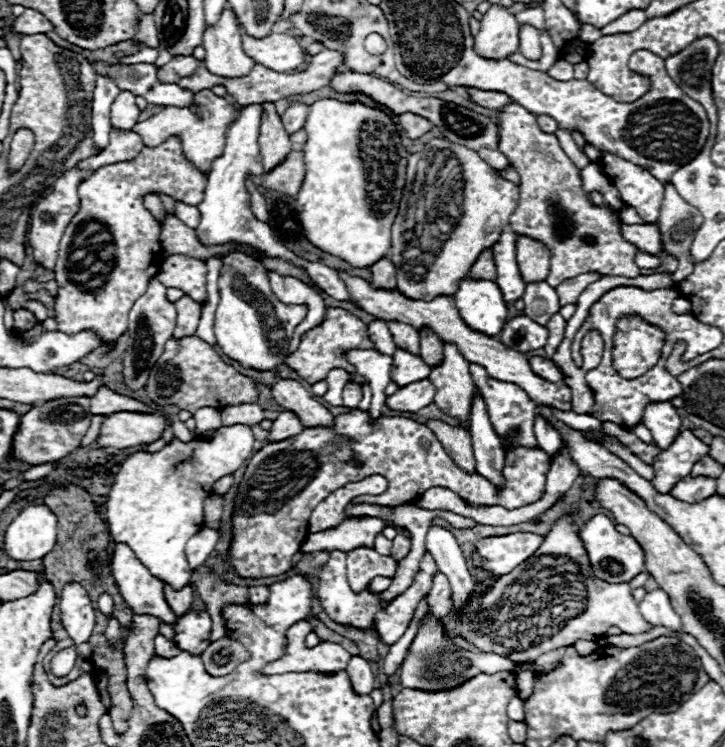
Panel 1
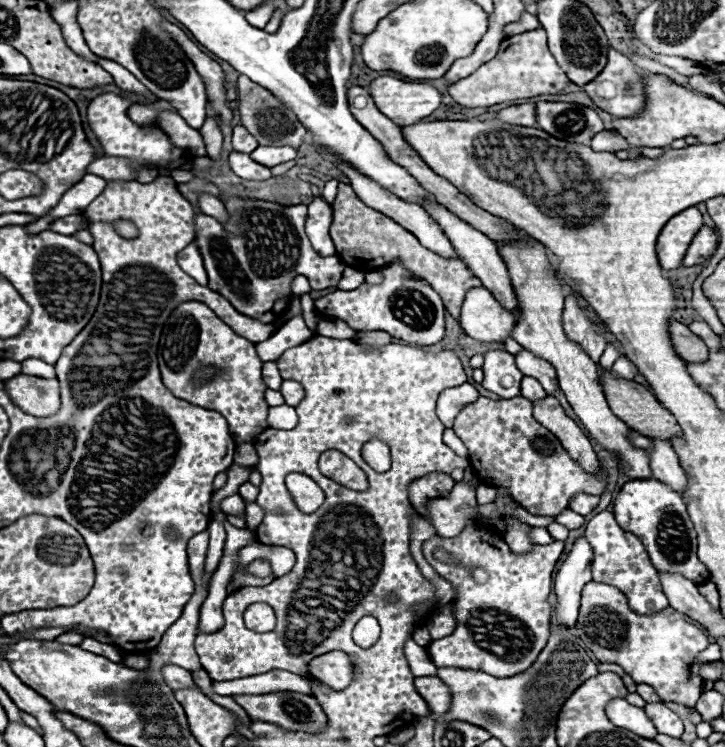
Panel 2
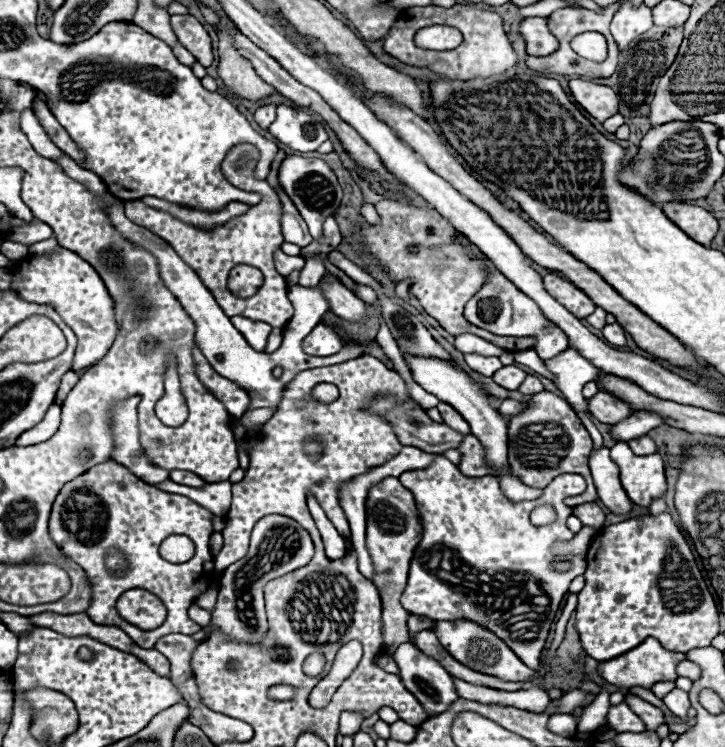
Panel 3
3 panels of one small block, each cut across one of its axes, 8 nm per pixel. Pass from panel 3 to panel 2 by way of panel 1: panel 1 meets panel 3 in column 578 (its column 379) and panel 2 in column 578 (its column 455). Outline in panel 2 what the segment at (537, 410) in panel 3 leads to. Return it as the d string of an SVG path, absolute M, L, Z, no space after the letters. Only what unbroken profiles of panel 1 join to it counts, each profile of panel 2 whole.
M480 396L474 404L468 404L466 408L462 408L462 412L454 420L452 428L460 436L460 440L468 446L470 466L474 468L478 478L486 484L508 488L512 498L516 502L520 502L520 506L524 510L528 510L530 514L536 514L536 516L560 514L562 510L568 508L568 500L578 492L600 496L608 484L608 472L604 468L600 468L600 472L596 476L588 474L576 460L572 460L568 456L568 452L562 448L560 440L550 430L546 430L540 422L536 422L532 418L532 402L530 400L516 402L516 400L526 400L526 398L516 396L510 400L490 400L490 398Z

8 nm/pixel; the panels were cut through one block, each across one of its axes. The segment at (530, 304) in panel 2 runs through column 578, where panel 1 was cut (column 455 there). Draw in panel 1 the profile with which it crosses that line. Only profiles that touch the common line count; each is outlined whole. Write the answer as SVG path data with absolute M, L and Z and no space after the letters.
M444 344L444 362L438 368L432 368L430 382L436 388L434 404L448 416L458 418L462 428L468 426L472 396L474 396L474 382L468 370L470 362L458 352L454 344Z

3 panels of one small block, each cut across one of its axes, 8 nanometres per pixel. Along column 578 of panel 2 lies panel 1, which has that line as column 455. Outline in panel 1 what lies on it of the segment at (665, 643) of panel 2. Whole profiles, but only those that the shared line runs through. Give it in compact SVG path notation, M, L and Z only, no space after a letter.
M568 518L556 522L552 532L544 538L538 552L534 552L530 560L524 560L524 564L514 568L514 572L498 576L494 584L488 586L482 594L472 594L470 604L462 608L460 614L454 616L452 608L454 608L452 586L448 584L446 576L438 572L434 576L432 592L428 596L428 612L434 614L444 624L448 634L462 636L468 644L476 646L480 652L494 652L514 662L534 662L540 654L560 646L572 646L576 640L598 640L600 636L606 634L610 626L618 626L628 634L640 634L652 628L652 624L646 624L646 620L638 612L638 602L632 598L632 590L628 584L616 586L594 578L582 540L578 538L578 526L572 524Z

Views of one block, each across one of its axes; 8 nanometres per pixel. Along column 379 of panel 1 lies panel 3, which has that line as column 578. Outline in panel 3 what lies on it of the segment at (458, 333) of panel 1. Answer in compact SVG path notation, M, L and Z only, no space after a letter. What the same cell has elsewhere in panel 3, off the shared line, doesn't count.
M546 274L544 276L544 288L554 296L560 304L564 304L576 318L586 318L588 314L594 312L594 302L580 290L576 288L570 280L558 274Z

